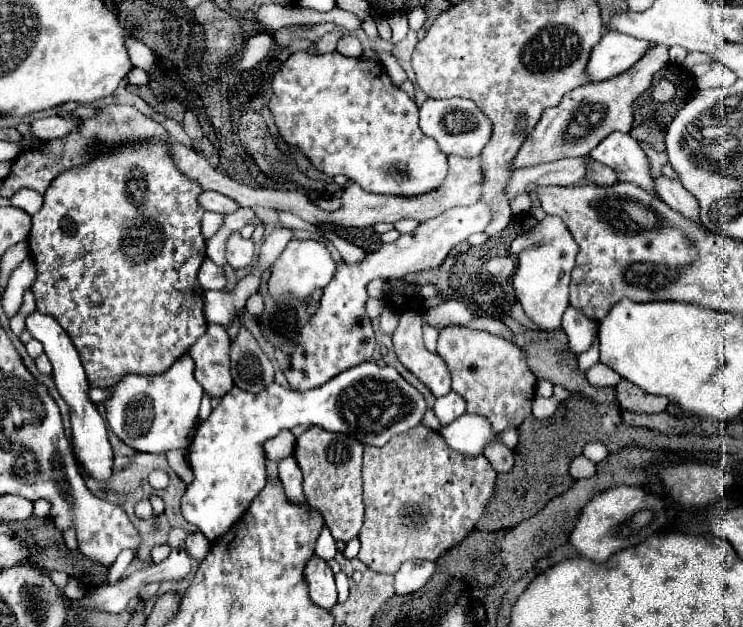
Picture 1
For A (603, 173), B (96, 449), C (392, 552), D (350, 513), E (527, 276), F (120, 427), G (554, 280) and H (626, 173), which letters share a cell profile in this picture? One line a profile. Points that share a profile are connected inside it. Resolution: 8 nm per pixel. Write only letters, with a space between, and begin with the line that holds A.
A
B
C
D
E G
F
H

